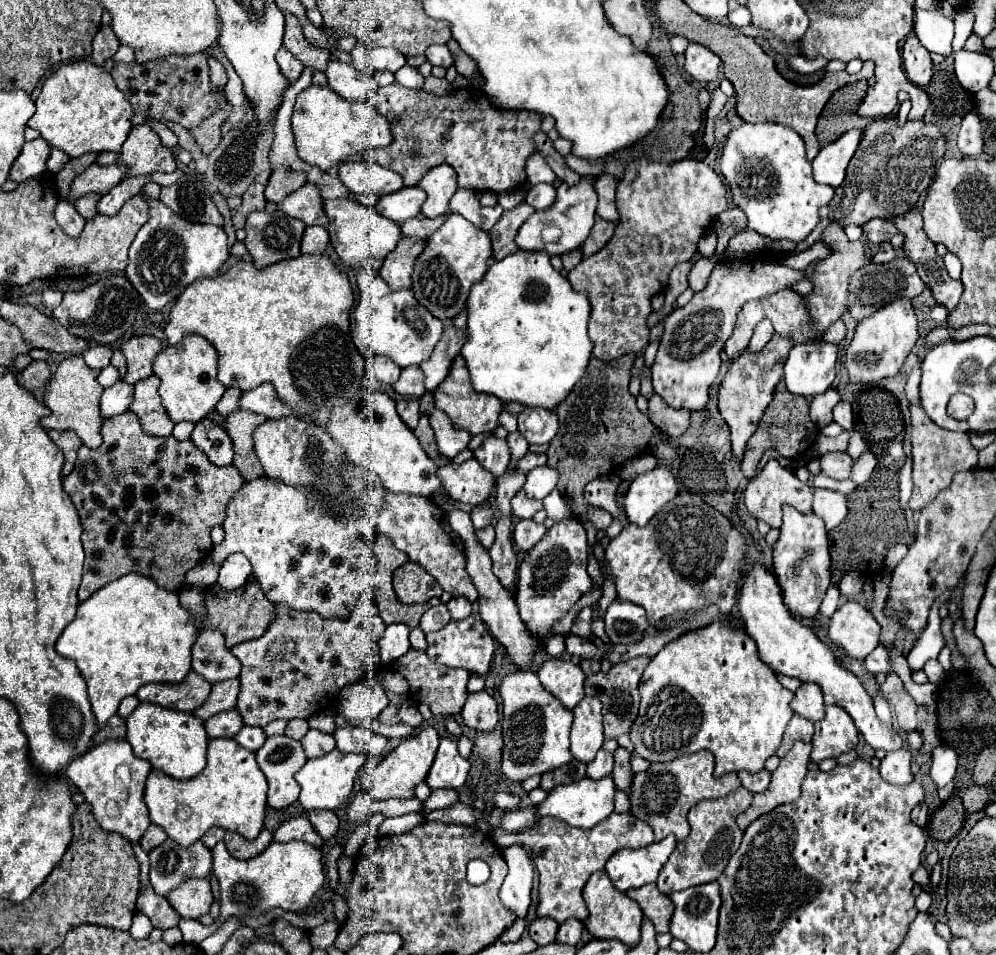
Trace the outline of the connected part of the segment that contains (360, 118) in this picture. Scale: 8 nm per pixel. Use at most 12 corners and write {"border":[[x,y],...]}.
{"border":[[311,85],[291,117],[299,157],[329,171],[391,145],[369,101]]}

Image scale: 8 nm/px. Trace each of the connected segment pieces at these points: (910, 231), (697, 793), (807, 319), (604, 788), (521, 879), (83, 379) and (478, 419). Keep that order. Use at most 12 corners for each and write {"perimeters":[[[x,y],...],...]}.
{"perimeters":[[[921,213],[891,219],[935,301],[953,311],[963,287],[923,231]],[[707,751],[633,775],[631,815],[655,831],[689,835],[689,809],[725,797],[735,773],[713,777]],[[783,289],[747,303],[725,343],[729,359],[747,349],[755,325],[773,323],[795,345],[819,337],[803,297]],[[585,777],[557,785],[539,805],[571,827],[613,813],[615,783]],[[519,845],[503,857],[509,875],[499,899],[517,919],[527,919],[533,863]],[[81,355],[65,359],[47,385],[45,431],[71,429],[101,445],[97,383]],[[463,357],[433,391],[457,429],[471,435],[499,425],[503,403],[473,391]]]}

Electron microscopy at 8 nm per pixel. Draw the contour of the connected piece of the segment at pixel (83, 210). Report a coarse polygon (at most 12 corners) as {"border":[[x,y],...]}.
{"border":[[97,193],[75,199],[73,205],[83,219],[97,215],[97,205],[101,195]]}

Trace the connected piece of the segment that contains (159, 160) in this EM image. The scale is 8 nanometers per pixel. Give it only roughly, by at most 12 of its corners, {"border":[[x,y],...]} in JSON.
{"border":[[135,125],[121,153],[99,165],[129,165],[129,175],[173,173],[175,159],[149,125]]}

